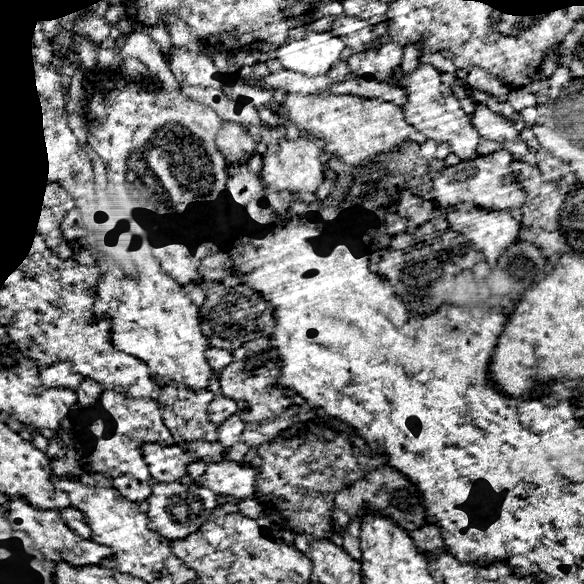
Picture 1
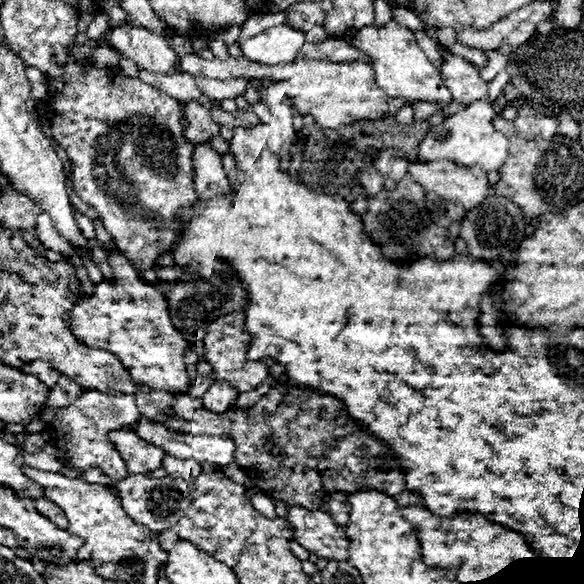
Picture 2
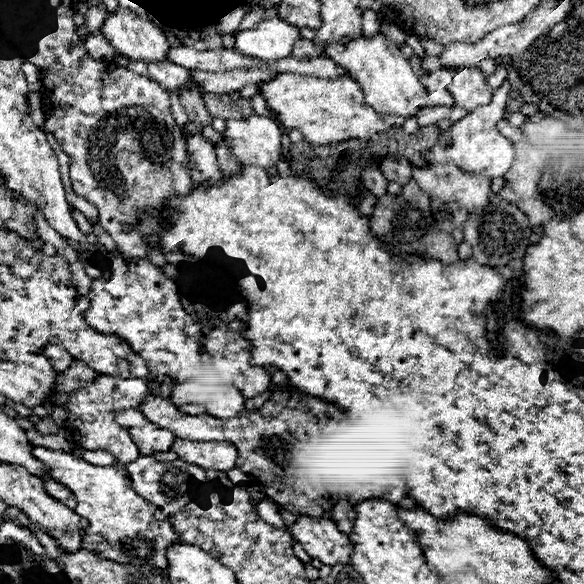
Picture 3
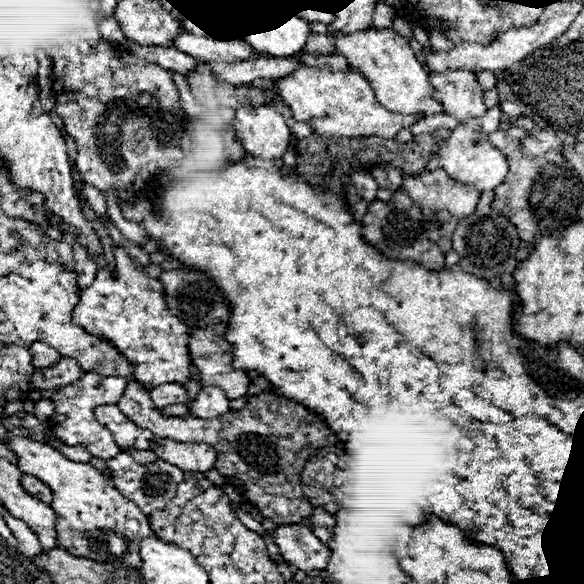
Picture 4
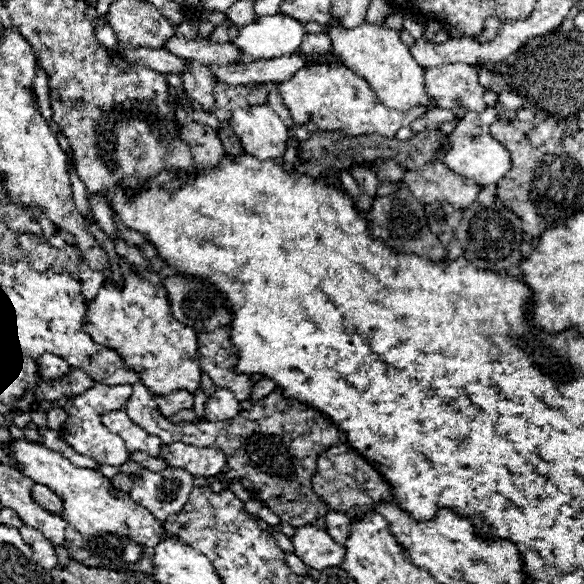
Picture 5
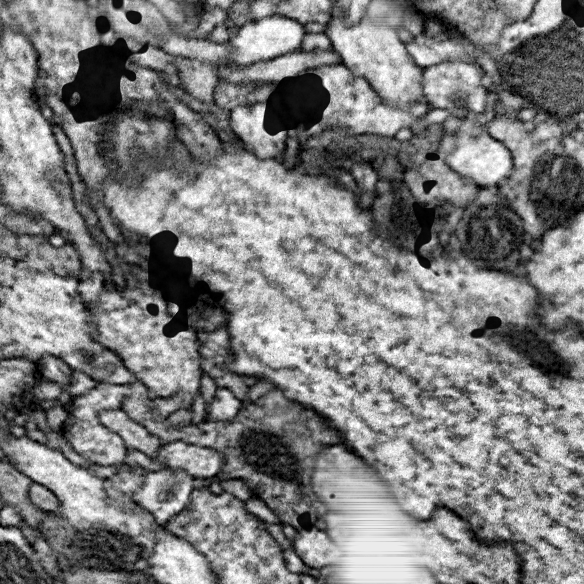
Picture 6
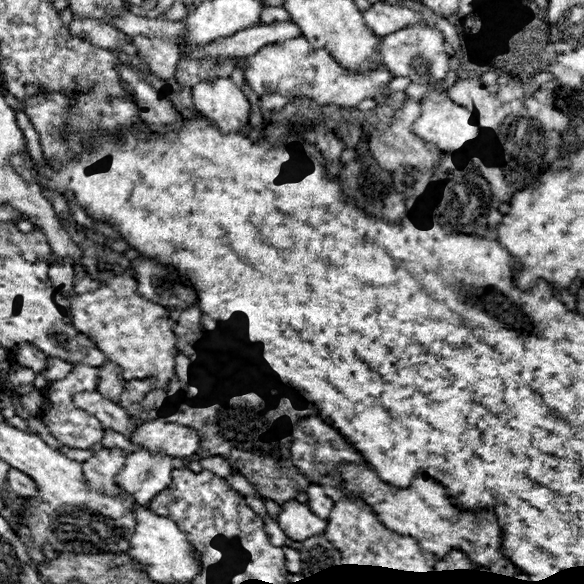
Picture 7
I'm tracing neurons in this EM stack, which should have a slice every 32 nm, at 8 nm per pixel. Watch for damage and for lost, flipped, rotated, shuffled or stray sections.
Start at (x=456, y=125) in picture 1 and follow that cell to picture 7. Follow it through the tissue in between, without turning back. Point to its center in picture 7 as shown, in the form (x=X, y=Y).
(x=327, y=18)

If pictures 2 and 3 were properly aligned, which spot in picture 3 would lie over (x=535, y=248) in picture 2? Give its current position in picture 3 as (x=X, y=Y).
(x=540, y=255)

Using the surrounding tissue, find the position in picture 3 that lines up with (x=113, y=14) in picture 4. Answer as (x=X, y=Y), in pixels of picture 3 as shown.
(x=100, y=27)

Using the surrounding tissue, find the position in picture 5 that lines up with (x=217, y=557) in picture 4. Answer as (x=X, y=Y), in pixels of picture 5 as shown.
(x=232, y=560)

